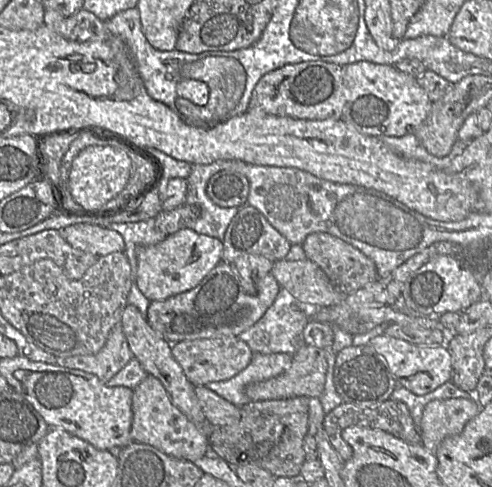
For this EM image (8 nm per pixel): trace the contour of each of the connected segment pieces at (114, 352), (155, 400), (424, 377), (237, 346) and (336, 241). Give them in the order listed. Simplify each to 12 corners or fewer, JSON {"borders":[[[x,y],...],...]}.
{"borders":[[[120,324],[93,355],[55,357],[106,383],[132,359]],[[148,375],[133,389],[131,438],[178,460],[207,436]],[[385,334],[368,342],[416,395],[452,379],[446,345]],[[238,336],[171,343],[195,387],[229,380],[253,352]],[[325,232],[301,244],[346,296],[379,279],[374,261]]]}

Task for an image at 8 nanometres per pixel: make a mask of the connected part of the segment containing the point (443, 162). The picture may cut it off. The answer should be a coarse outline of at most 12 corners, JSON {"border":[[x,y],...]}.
{"border":[[415,134],[378,139],[405,158],[447,168],[469,143],[458,140],[447,156],[436,157]]}

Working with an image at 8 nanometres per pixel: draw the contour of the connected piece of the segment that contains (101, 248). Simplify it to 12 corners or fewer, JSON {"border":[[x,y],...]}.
{"border":[[78,223],[58,231],[72,247],[96,256],[122,252],[121,234]]}

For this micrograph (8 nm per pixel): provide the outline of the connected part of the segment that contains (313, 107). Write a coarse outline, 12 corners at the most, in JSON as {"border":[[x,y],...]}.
{"border":[[307,61],[262,76],[248,110],[342,119],[343,66]]}

